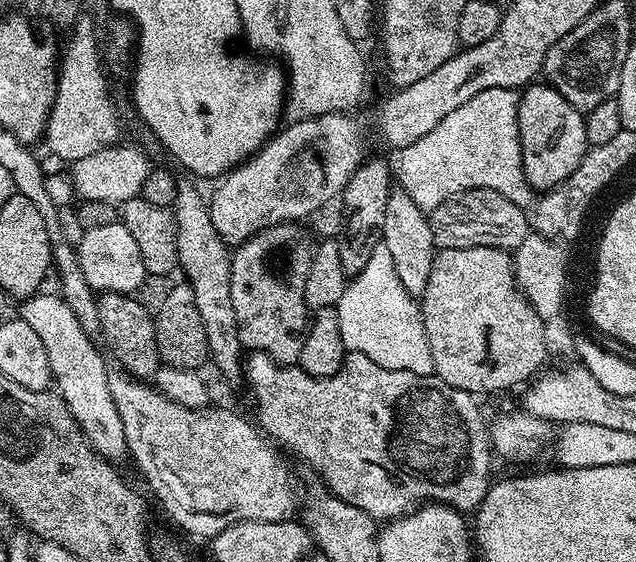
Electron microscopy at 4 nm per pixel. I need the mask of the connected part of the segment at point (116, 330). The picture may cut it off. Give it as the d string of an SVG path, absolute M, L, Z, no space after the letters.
M102 293L99 294L96 306L98 307L98 333L104 336L103 344L108 344L107 352L112 352L111 360L117 361L119 368L138 381L147 382L155 378L161 367L160 352L158 351L158 339L156 338L156 322L153 314L144 310L140 301L135 301L135 296L126 293Z

